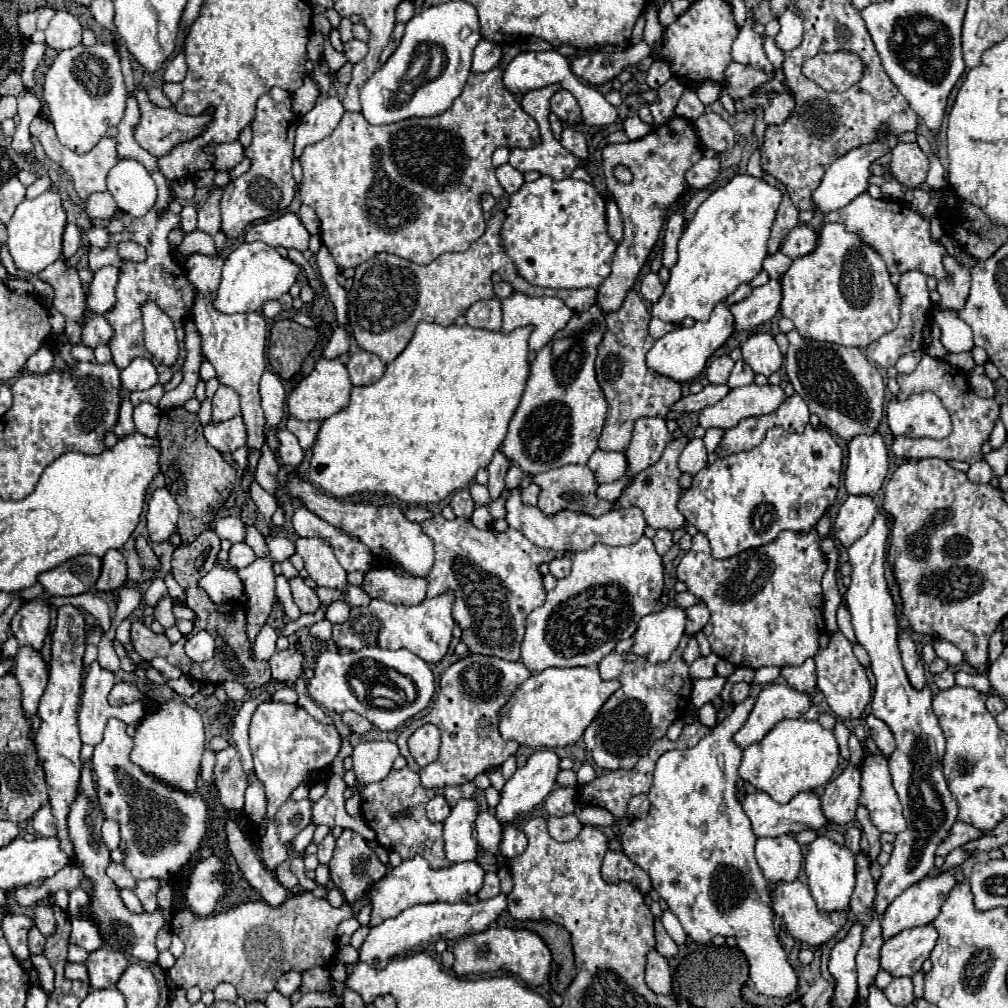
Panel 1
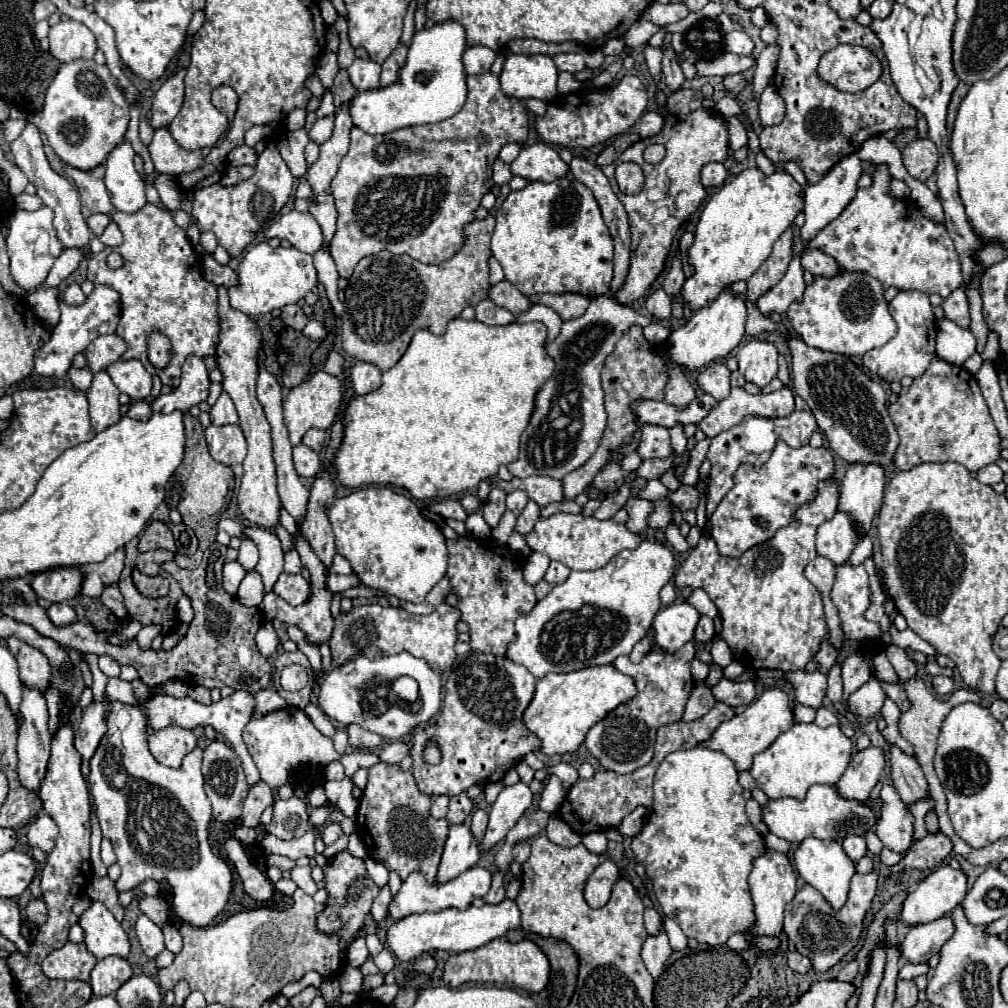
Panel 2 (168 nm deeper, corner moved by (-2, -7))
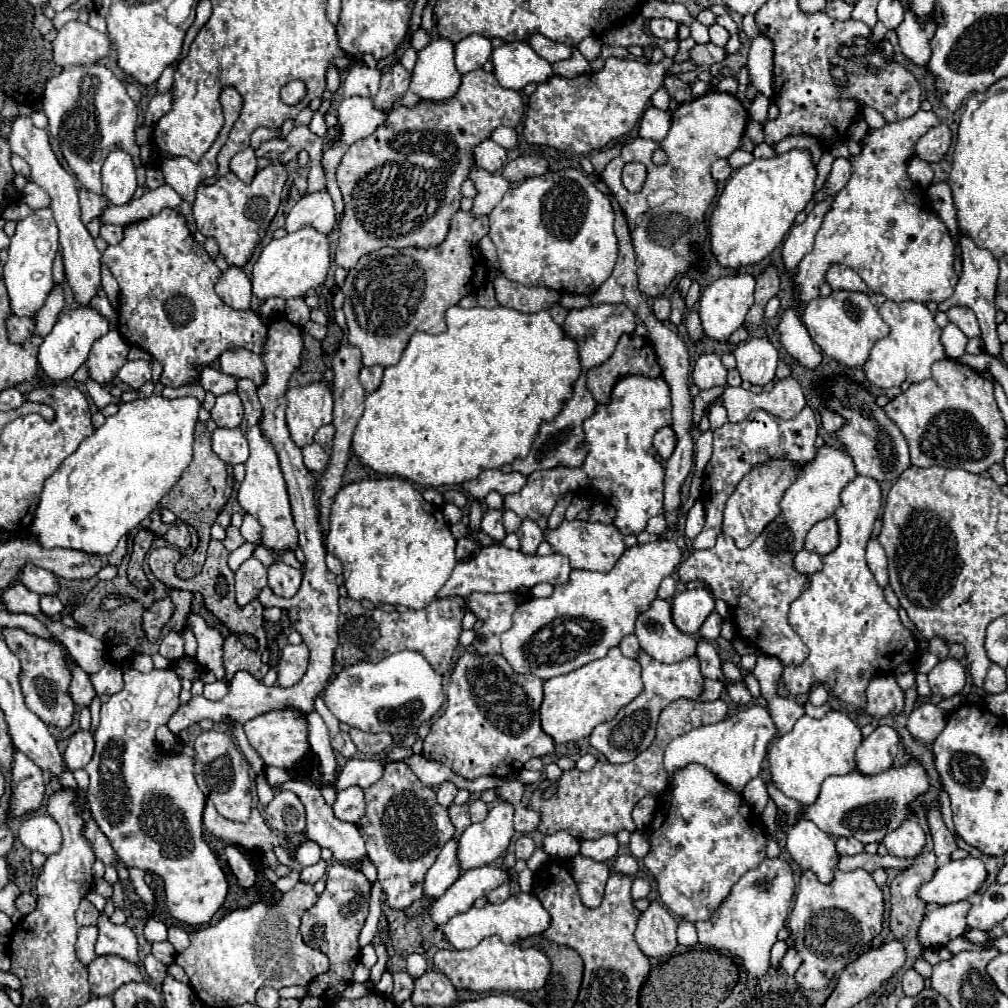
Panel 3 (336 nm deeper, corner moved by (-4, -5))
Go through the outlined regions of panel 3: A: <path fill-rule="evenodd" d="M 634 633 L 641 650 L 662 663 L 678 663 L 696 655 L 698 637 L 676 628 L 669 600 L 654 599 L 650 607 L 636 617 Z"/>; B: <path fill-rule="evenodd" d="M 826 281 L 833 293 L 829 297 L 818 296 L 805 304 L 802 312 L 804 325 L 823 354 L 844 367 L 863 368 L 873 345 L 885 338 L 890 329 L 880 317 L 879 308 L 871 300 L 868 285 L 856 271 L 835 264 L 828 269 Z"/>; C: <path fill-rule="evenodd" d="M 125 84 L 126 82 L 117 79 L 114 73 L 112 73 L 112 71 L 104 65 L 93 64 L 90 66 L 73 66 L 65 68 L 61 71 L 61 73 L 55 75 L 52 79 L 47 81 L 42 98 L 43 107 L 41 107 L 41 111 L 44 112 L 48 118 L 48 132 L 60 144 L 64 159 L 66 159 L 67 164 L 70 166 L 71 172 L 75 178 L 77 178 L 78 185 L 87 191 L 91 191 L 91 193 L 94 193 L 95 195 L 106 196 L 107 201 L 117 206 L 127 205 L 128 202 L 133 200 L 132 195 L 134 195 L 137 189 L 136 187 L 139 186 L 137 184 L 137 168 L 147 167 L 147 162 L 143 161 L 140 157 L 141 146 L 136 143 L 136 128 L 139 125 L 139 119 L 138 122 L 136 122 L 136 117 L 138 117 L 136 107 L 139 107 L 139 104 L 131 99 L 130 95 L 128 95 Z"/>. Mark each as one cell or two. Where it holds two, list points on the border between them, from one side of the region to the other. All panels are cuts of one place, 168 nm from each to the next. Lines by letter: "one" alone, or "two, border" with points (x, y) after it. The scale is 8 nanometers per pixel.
A: one
B: two, border (833, 290), (842, 289), (869, 294)
C: two, border (136, 168), (123, 150), (113, 149), (101, 164), (100, 182), (103, 194)

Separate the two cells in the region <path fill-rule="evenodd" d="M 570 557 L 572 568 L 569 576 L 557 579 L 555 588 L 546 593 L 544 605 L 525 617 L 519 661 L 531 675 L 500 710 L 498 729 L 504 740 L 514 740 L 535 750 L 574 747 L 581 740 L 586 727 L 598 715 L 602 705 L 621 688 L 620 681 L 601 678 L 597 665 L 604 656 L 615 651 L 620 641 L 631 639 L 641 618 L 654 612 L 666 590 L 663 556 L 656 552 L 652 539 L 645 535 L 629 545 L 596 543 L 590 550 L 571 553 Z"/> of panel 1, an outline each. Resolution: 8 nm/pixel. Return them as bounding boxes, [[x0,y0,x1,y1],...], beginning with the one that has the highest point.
[[519,535,666,674],[499,665,621,750]]

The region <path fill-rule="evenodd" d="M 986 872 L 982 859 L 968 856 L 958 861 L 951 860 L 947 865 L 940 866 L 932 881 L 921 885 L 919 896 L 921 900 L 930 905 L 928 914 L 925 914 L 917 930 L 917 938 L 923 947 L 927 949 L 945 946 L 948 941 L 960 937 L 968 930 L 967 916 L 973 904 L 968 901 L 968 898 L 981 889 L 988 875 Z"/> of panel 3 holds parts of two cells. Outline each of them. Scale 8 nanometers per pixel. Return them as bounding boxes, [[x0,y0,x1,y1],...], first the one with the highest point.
[[919,857,986,905],[917,899,973,947]]

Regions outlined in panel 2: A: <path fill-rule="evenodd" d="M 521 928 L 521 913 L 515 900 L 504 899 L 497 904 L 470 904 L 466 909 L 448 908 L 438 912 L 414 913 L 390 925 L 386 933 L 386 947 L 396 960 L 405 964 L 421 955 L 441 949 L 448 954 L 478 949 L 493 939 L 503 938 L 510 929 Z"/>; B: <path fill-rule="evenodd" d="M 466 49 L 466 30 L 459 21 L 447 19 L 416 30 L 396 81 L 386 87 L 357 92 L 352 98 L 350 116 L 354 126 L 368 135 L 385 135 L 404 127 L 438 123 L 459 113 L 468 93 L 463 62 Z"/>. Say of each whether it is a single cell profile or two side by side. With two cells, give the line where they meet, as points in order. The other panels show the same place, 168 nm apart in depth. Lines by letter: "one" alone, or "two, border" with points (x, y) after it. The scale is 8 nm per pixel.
A: one
B: one

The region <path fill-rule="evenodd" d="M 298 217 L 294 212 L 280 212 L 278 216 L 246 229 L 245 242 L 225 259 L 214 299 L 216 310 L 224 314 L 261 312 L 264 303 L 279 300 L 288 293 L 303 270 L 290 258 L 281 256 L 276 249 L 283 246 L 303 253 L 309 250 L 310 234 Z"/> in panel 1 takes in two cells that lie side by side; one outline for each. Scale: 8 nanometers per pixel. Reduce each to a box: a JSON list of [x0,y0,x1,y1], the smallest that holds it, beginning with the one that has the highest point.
[[245,212,310,253],[214,242,302,314]]

